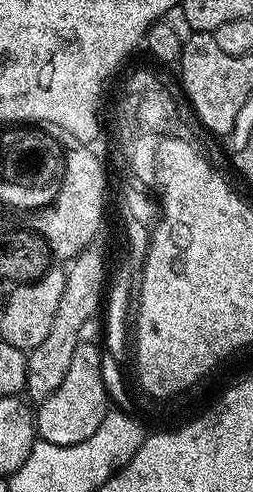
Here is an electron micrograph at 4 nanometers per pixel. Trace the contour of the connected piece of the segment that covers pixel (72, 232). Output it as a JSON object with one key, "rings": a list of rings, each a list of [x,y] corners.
{"rings":[[[74,145],[65,152],[65,171],[57,197],[41,210],[35,210],[33,230],[50,246],[55,260],[73,260],[95,242],[102,227],[102,210],[106,207],[106,175],[102,163],[86,145]]]}

